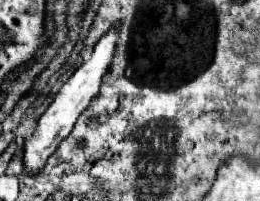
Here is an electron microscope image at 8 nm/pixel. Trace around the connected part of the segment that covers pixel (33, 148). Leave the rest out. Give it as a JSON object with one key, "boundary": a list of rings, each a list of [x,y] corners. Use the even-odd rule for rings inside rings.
{"boundary":[[[115,23],[95,45],[93,49],[93,55],[89,61],[85,61],[71,77],[69,81],[59,89],[59,93],[53,97],[51,105],[47,107],[47,111],[41,115],[39,119],[39,125],[37,125],[37,131],[33,133],[33,137],[25,143],[25,167],[27,171],[31,173],[37,173],[43,169],[47,157],[59,147],[59,143],[71,133],[77,117],[89,107],[89,101],[97,99],[99,95],[99,89],[103,85],[103,77],[107,75],[109,67],[111,67],[111,61],[113,61],[113,55],[115,55],[115,45],[117,45],[117,39],[119,39],[119,23]]]}

